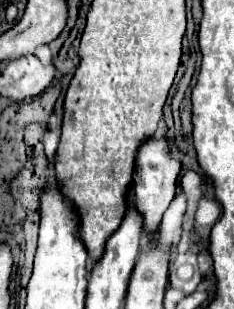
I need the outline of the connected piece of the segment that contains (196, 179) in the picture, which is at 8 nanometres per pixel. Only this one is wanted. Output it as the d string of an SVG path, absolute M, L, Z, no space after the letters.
M188 171L180 177L180 187L188 197L188 215L192 215L196 211L196 205L200 199L200 185L202 185L202 177L194 171Z

